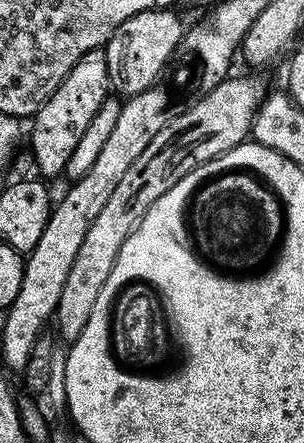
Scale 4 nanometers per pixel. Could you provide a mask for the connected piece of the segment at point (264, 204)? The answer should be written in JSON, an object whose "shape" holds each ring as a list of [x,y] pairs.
{"shape":[[[236,170],[221,175],[219,194],[214,178],[196,190],[189,205],[189,232],[200,257],[206,258],[209,248],[215,248],[215,257],[210,263],[216,269],[231,274],[251,274],[262,269],[273,253],[286,245],[286,215],[287,211],[266,183],[246,171]]]}

